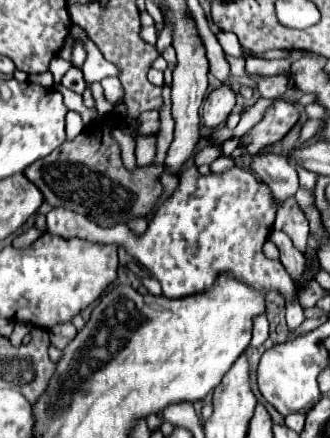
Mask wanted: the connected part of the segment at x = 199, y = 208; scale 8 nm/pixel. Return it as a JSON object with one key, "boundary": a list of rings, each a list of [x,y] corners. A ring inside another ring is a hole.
{"boundary":[[[233,165],[223,173],[201,175],[197,167],[187,167],[179,175],[177,189],[155,209],[145,233],[135,235],[125,223],[99,227],[87,217],[55,207],[47,213],[47,231],[59,237],[81,237],[95,243],[121,245],[133,259],[145,265],[159,279],[165,297],[187,297],[213,285],[219,271],[231,271],[241,281],[269,291],[279,289],[287,297],[289,331],[303,323],[303,307],[293,301],[293,281],[279,259],[267,259],[261,251],[277,215],[277,203],[267,183],[257,179],[249,169]]]}

